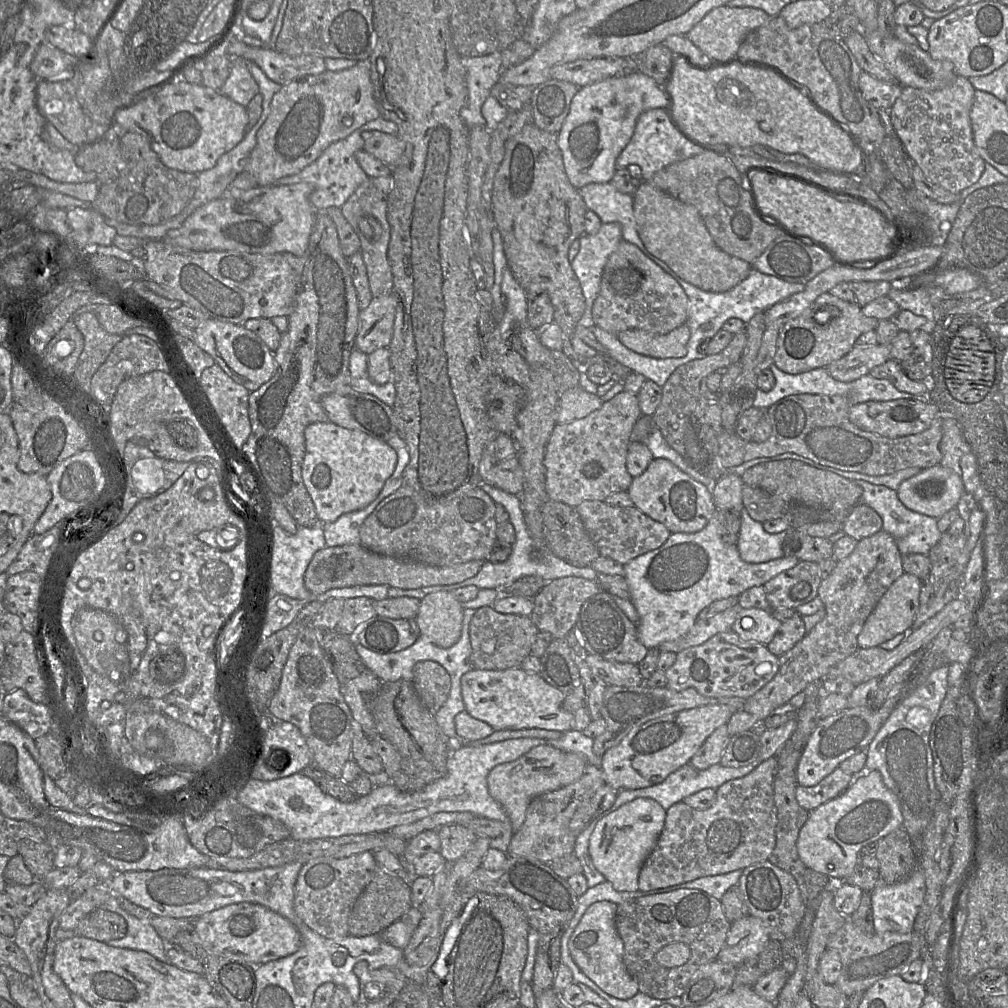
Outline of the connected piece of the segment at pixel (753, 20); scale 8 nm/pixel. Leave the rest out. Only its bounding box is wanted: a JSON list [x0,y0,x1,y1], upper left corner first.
[685,5,771,59]

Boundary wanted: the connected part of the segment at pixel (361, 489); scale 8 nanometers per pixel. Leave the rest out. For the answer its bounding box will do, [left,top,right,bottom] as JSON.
[302,421,396,523]

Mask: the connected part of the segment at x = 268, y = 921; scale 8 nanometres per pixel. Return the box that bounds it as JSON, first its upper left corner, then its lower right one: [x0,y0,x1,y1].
[193,902,301,966]

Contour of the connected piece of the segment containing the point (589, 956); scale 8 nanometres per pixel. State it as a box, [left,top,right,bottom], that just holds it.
[569,901,639,1000]

